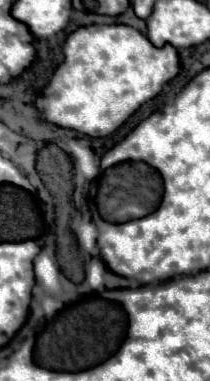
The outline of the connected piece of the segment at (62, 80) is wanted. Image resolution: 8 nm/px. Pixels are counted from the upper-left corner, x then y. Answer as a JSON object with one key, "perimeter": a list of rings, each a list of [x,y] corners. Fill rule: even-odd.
{"perimeter":[[[125,24],[83,26],[63,42],[65,60],[35,100],[41,118],[59,128],[77,130],[91,138],[115,132],[141,104],[155,98],[163,84],[179,74],[173,46],[153,48],[147,36]]]}

